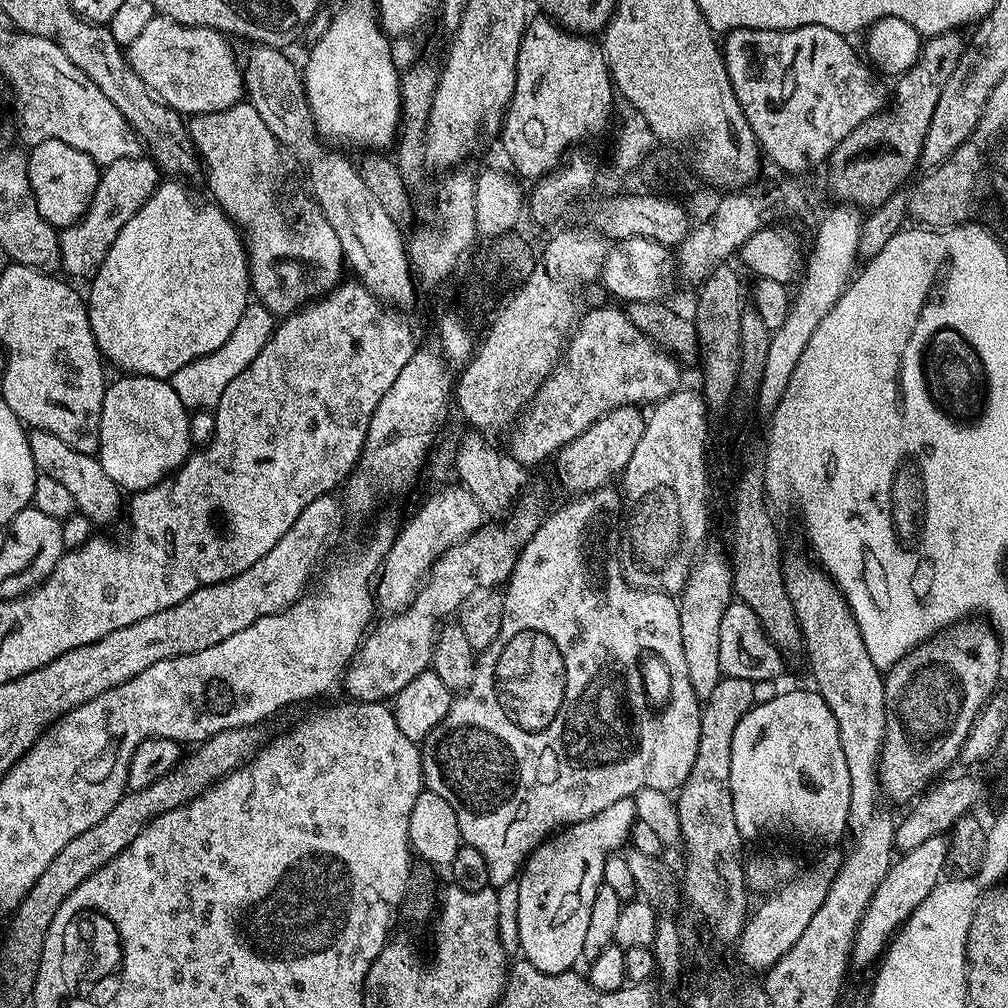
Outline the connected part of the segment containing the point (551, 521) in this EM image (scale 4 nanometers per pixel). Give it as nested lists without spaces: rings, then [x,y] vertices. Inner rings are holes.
[[[612,486],[585,492],[577,495],[569,504],[561,506],[540,521],[540,528],[526,542],[516,558],[512,575],[503,589],[504,617],[502,630],[498,638],[489,648],[479,653],[476,662],[476,677],[471,686],[464,689],[453,699],[446,718],[436,729],[422,741],[424,758],[424,784],[427,791],[442,794],[450,806],[454,806],[454,814],[458,814],[458,830],[460,839],[465,844],[474,846],[486,858],[491,887],[498,889],[506,882],[517,879],[522,865],[528,855],[541,842],[548,839],[557,830],[577,824],[586,818],[594,818],[606,806],[614,806],[614,802],[635,797],[644,788],[675,793],[684,783],[694,766],[694,758],[698,758],[698,738],[700,737],[700,709],[702,701],[694,694],[694,686],[690,686],[690,674],[686,666],[686,654],[682,654],[682,626],[680,625],[680,605],[669,593],[649,592],[646,588],[634,588],[622,575],[621,557],[616,557],[616,547],[622,544],[622,496]],[[645,654],[662,658],[668,667],[672,687],[668,689],[664,709],[655,716],[648,709],[649,696],[644,693],[644,682],[640,679],[640,663]]]

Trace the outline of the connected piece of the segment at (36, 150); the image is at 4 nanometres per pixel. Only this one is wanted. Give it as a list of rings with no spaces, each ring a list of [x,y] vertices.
[[[57,140],[31,145],[27,157],[30,186],[42,218],[46,218],[46,222],[50,222],[57,230],[78,223],[90,206],[90,198],[94,198],[101,165],[96,164],[90,154],[82,154],[82,150],[74,150],[74,146],[66,146],[66,142]]]

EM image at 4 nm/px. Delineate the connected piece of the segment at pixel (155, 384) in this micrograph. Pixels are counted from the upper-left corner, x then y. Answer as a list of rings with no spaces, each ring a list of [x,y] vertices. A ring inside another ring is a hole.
[[[126,374],[104,389],[100,411],[100,451],[102,470],[118,487],[135,494],[172,475],[190,455],[189,409],[168,380]]]

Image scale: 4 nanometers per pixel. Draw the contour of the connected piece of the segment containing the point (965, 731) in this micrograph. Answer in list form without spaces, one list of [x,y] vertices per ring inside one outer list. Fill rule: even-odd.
[[[965,618],[949,624],[942,632],[931,636],[924,644],[920,644],[914,650],[910,650],[898,661],[893,668],[887,669],[884,676],[884,697],[886,698],[886,734],[884,735],[884,745],[880,748],[880,766],[878,775],[880,786],[885,797],[892,800],[908,800],[912,802],[917,799],[941,775],[943,768],[951,766],[960,757],[960,751],[964,749],[966,738],[974,726],[976,716],[983,710],[985,704],[992,699],[997,691],[996,683],[1000,680],[1000,640],[995,628],[984,618]]]

